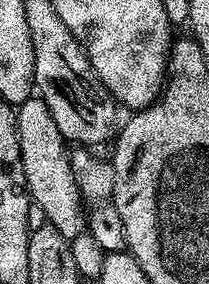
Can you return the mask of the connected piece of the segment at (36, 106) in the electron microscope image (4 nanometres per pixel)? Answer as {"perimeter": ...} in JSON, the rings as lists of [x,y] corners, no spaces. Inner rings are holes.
{"perimeter":[[[31,97],[19,105],[16,111],[16,132],[20,138],[24,184],[28,186],[35,210],[37,207],[48,218],[45,219],[47,226],[58,229],[64,239],[70,241],[78,237],[86,229],[86,207],[71,171],[70,151],[66,140],[58,133],[54,117],[50,117],[50,109],[43,99]]]}

